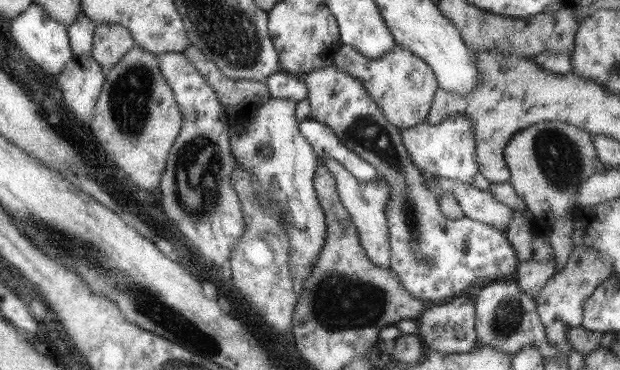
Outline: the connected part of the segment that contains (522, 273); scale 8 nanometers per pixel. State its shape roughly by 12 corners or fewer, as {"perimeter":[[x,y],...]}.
{"perimeter":[[554,258],[518,264],[519,291],[537,299],[557,272]]}

